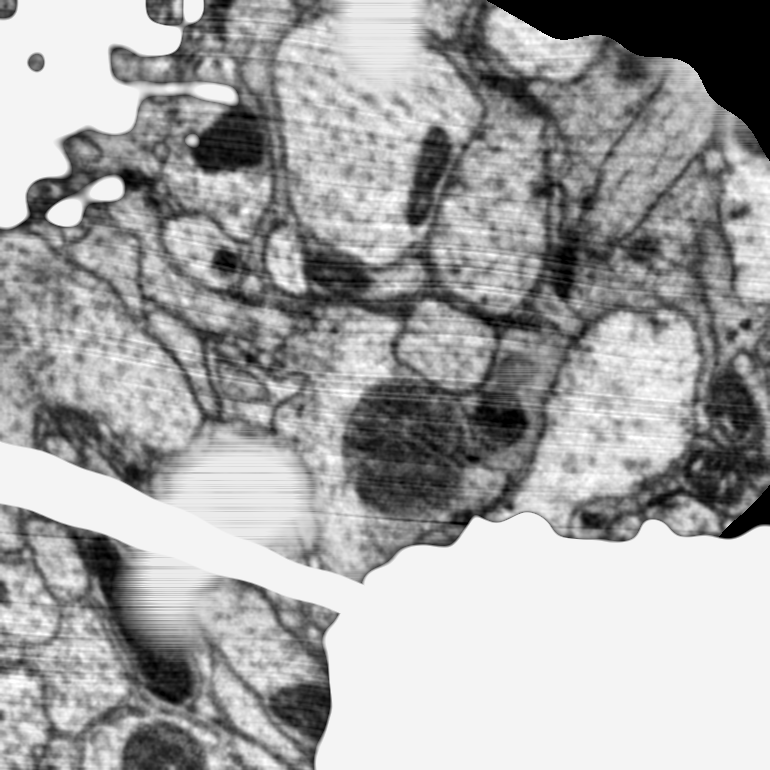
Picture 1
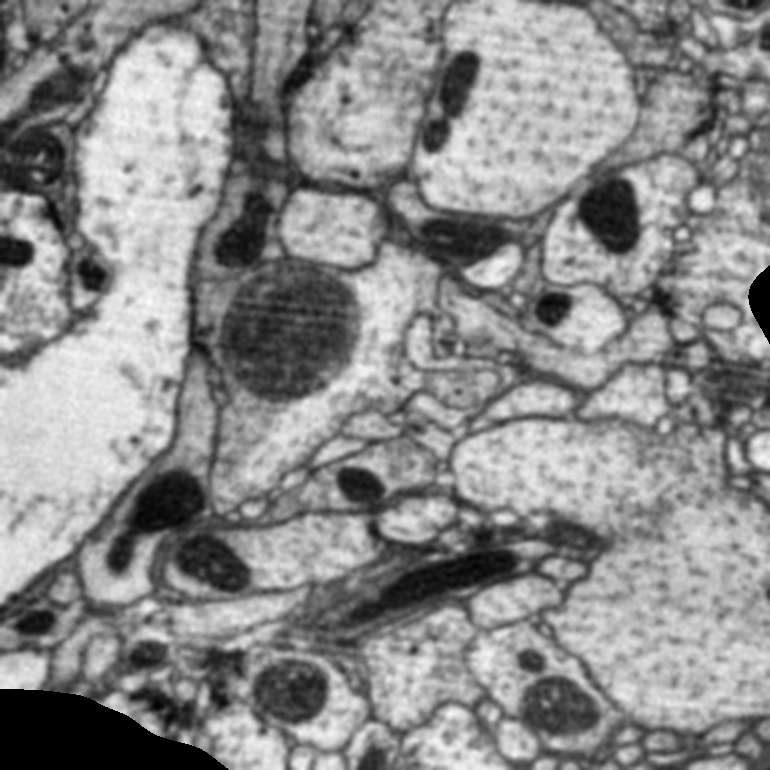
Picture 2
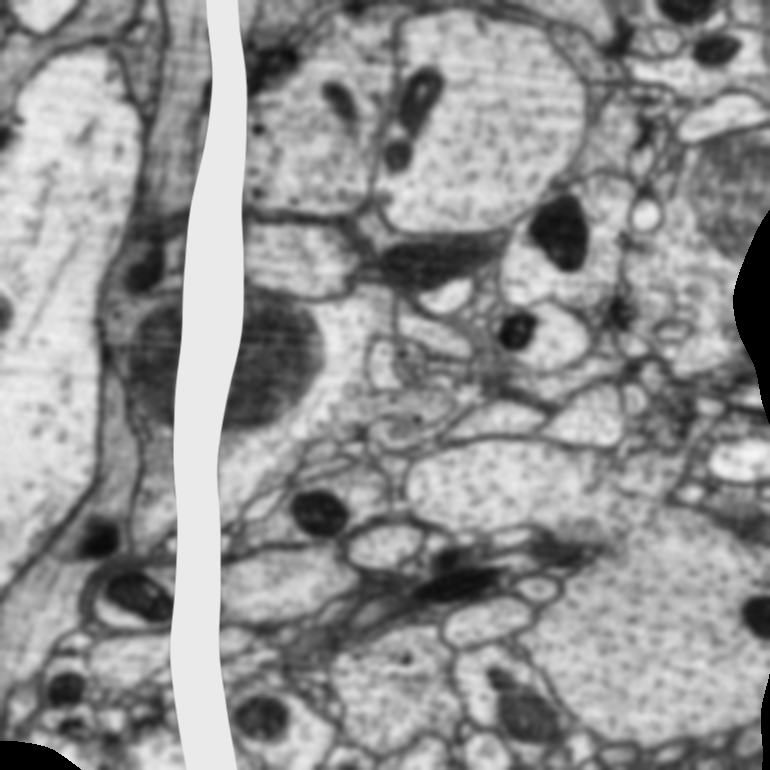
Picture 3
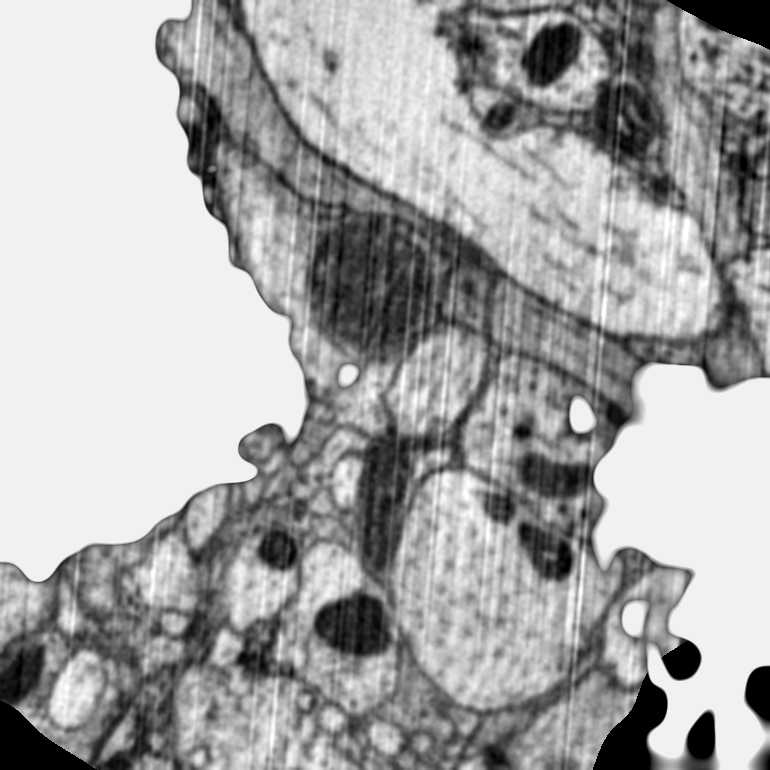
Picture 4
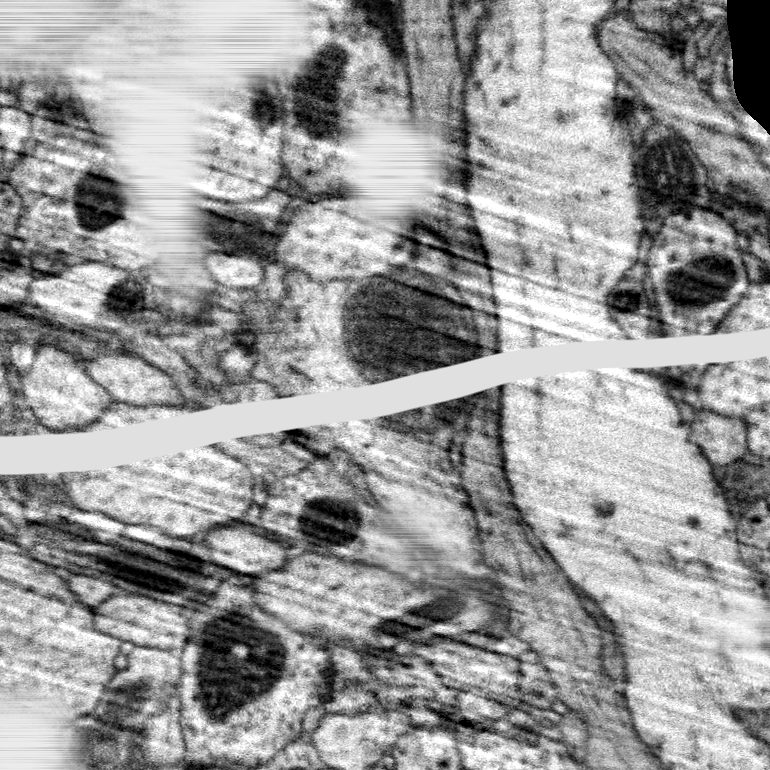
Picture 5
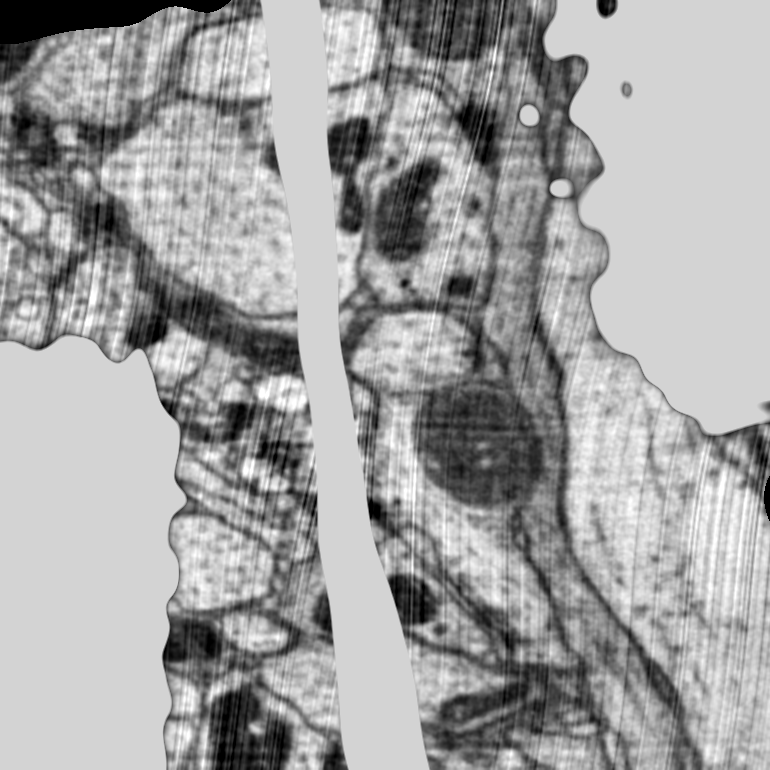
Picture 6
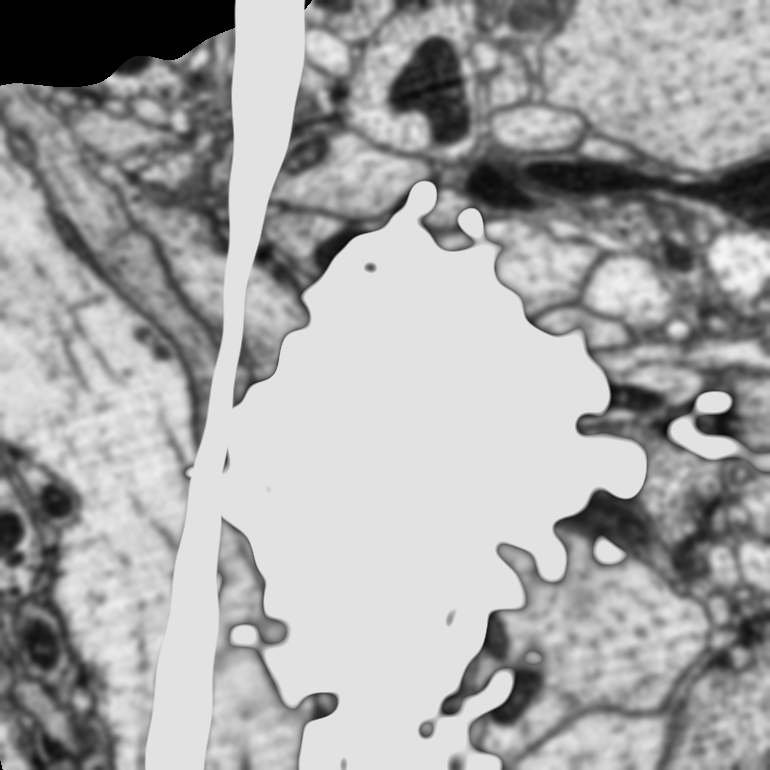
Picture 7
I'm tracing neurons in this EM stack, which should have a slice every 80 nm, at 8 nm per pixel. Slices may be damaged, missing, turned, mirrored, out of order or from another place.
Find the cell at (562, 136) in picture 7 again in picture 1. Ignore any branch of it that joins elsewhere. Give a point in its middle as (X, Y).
(57, 552)

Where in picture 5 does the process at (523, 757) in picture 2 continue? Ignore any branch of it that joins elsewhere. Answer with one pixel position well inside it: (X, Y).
(163, 744)

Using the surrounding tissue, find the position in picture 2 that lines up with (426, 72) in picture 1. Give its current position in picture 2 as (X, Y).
(513, 21)

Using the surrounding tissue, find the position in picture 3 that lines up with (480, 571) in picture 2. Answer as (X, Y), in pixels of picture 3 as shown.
(442, 590)

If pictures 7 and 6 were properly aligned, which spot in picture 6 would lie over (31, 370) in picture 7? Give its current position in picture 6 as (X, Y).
(715, 557)

